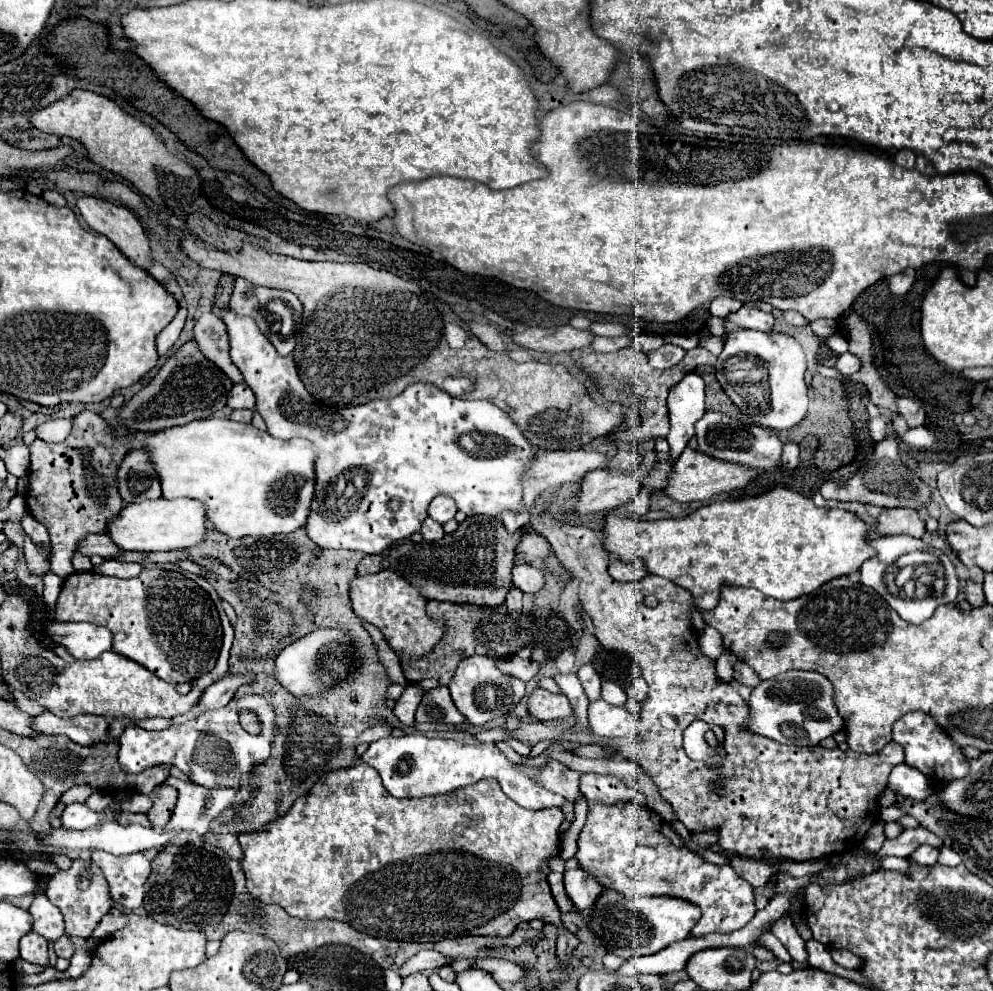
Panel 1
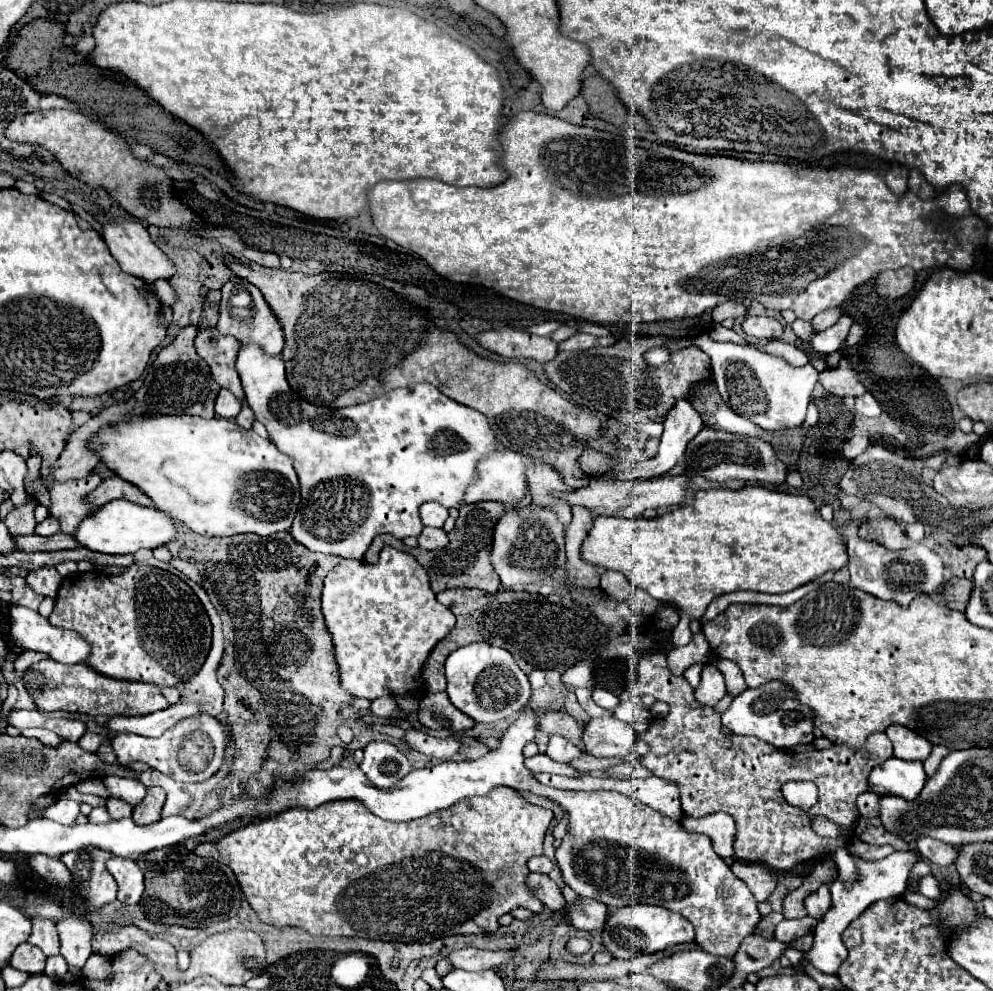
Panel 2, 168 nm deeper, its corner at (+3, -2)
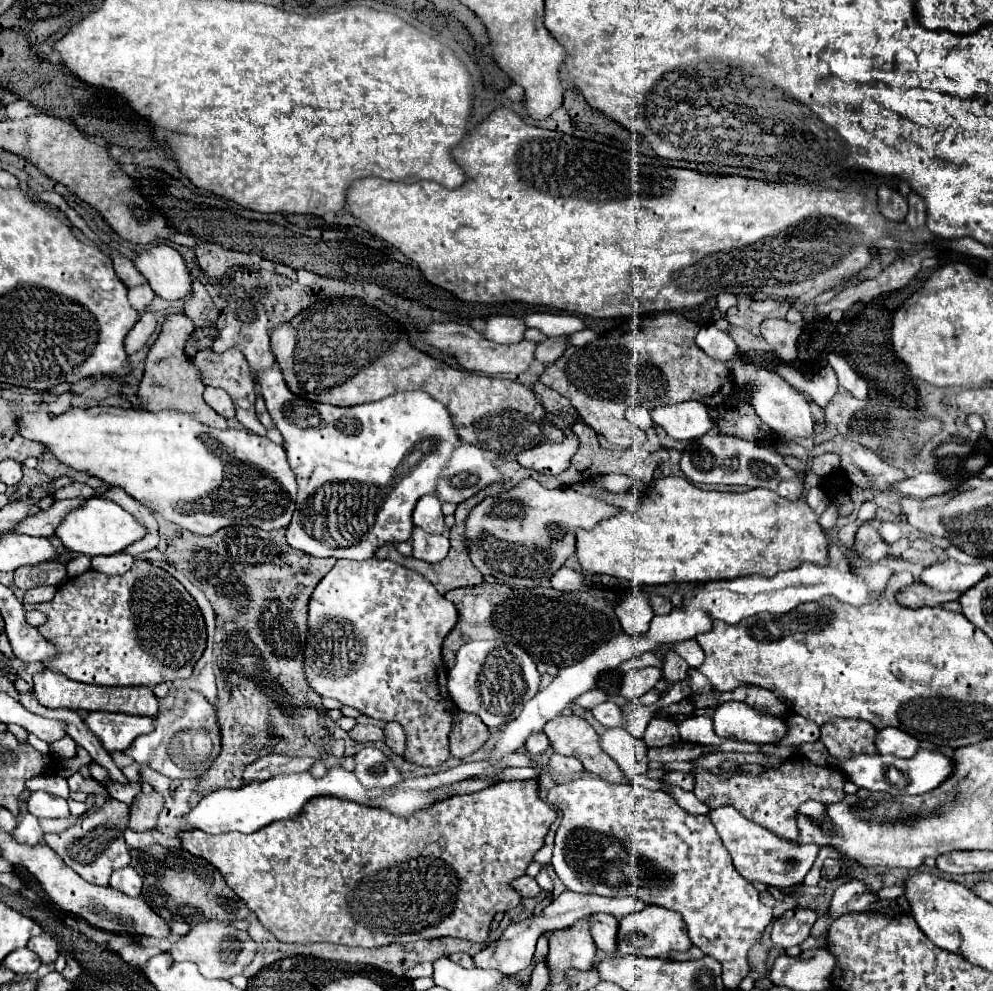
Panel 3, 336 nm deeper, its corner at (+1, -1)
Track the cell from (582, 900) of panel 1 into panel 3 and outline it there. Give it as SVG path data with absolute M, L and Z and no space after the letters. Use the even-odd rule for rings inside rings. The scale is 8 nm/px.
M597 913L591 917L591 935L599 951L605 953L617 951L617 929L619 929L619 921L611 915Z

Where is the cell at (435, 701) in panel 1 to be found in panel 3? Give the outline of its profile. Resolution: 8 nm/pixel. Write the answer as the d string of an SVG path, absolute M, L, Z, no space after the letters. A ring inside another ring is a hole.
M459 711L459 715L453 721L449 741L451 741L451 755L457 759L465 759L477 749L481 749L489 739L487 725L471 713Z

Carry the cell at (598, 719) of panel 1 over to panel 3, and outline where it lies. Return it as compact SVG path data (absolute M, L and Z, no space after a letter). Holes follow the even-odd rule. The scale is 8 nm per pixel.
M607 729L607 733L601 735L601 749L615 759L627 779L641 777L649 769L647 745L627 729Z

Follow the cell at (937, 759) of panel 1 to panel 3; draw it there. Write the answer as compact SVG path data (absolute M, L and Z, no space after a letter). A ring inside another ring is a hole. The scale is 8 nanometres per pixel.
M887 727L877 731L875 737L875 745L879 753L889 753L895 757L903 757L909 759L915 755L915 751L919 749L919 741L915 741L915 737L895 729L895 727Z

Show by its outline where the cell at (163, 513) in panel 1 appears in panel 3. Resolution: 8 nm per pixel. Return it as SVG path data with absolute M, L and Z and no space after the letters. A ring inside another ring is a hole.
M91 497L91 499L83 501L83 505L79 509L73 509L59 523L59 529L55 529L55 537L61 541L61 545L65 545L67 551L83 553L87 557L119 553L133 541L143 539L143 535L145 535L145 527L141 527L133 519L131 513L127 513L117 503L113 503L109 499L101 499L101 497Z

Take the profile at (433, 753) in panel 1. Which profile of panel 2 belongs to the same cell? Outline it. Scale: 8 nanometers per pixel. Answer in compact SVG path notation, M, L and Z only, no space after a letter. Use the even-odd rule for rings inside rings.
M371 742L365 746L365 758L359 764L369 782L381 790L393 788L405 774L417 766L391 742Z

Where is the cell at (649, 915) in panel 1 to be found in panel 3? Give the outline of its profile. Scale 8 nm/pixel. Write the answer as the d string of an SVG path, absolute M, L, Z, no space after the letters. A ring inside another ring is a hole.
M649 905L643 911L635 911L627 915L619 923L617 935L619 951L625 955L643 955L643 957L667 957L671 951L687 951L691 947L691 939L687 937L687 929L679 913Z

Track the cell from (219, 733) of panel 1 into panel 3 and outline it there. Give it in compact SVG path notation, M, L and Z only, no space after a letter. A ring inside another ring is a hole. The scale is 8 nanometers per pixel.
M177 689L175 707L155 717L155 729L139 735L123 753L171 779L195 779L205 773L221 749L221 731L213 705L193 689Z

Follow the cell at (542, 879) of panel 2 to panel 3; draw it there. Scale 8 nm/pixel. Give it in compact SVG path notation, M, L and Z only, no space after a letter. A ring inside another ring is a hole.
M523 875L523 877L517 877L515 883L511 883L511 887L521 895L521 897L537 897L541 887L537 885L537 881L529 875Z

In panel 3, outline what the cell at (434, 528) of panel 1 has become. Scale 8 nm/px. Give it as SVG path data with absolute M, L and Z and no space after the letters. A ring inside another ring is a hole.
M419 527L413 529L411 545L413 545L411 555L425 563L439 563L449 553L449 539L445 535L429 535Z

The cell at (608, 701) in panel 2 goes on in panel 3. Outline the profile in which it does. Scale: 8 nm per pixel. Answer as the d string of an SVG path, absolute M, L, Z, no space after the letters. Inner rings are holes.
M593 689L593 691L587 691L587 693L579 695L579 697L575 697L575 705L583 707L583 709L593 709L595 705L603 703L605 699L607 699L607 697L605 697L605 693L603 693L603 691Z

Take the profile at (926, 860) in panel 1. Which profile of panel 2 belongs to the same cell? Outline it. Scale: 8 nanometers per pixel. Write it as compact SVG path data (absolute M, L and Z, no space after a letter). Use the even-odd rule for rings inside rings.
M839 848L833 852L833 862L839 868L839 876L837 880L829 886L831 888L831 896L833 896L833 904L829 908L829 912L819 920L817 928L815 928L815 942L813 948L805 954L805 958L821 972L825 974L835 974L839 970L839 966L843 964L843 960L847 958L847 948L841 942L841 932L847 928L847 924L851 920L855 920L869 904L883 900L883 898L891 898L891 896L901 896L905 892L907 886L907 878L911 868L921 860L921 856L917 854L917 850L905 850L905 852L893 852L891 856L883 858L883 860L861 860L857 856L851 856L847 848Z

